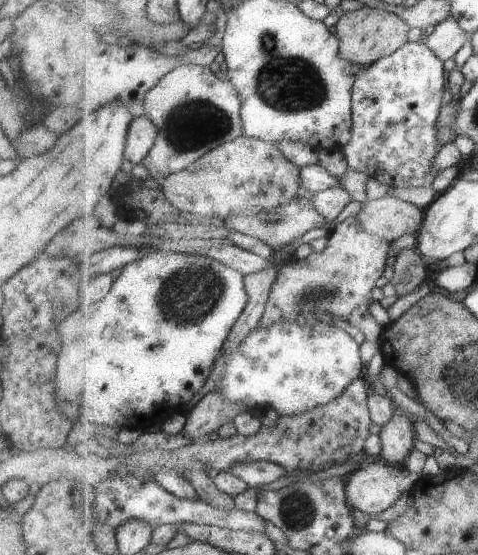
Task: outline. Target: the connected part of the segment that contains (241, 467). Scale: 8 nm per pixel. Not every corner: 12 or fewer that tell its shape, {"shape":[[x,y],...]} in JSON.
{"shape":[[271,461],[238,462],[228,472],[252,488],[270,485],[290,472]]}

